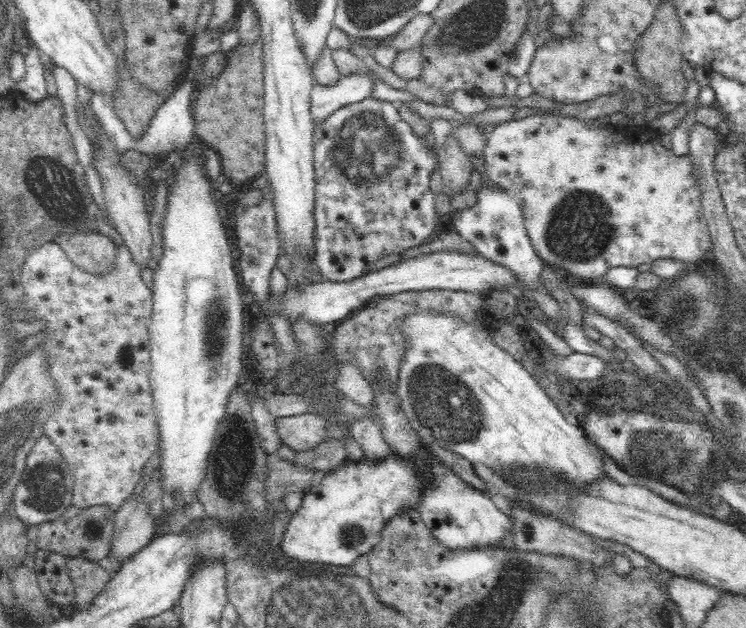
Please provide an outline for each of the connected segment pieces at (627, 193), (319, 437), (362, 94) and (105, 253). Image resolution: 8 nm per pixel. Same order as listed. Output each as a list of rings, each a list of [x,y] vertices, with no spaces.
[[[538,112],[521,120],[511,120],[504,124],[494,125],[493,130],[488,135],[486,148],[483,150],[485,168],[488,180],[493,182],[497,187],[501,187],[504,191],[517,192],[521,198],[521,209],[527,235],[533,244],[535,253],[551,267],[560,267],[573,277],[581,278],[590,282],[594,278],[603,278],[610,268],[618,268],[618,266],[628,266],[637,268],[641,264],[654,263],[659,258],[675,258],[682,260],[684,265],[696,263],[698,258],[702,258],[706,252],[713,250],[709,226],[703,213],[702,199],[700,199],[700,187],[698,187],[697,178],[694,171],[694,163],[690,154],[685,156],[677,156],[672,150],[667,150],[661,142],[656,138],[650,138],[650,134],[646,134],[646,138],[642,138],[642,134],[616,134],[612,130],[608,130],[607,125],[598,123],[594,120],[577,120],[576,118],[568,118],[550,112]]]
[[[305,413],[276,419],[277,433],[281,444],[296,452],[314,448],[325,440],[326,416],[318,413]]]
[[[358,71],[341,77],[333,86],[315,83],[310,90],[310,116],[315,128],[339,108],[370,97],[374,90],[373,71]]]
[[[74,231],[72,234],[62,233],[54,241],[62,247],[67,257],[77,267],[89,272],[89,274],[102,276],[102,274],[108,274],[114,268],[117,246],[110,237],[98,231]]]

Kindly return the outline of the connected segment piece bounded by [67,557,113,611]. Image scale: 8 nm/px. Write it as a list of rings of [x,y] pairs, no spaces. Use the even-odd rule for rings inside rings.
[[[80,557],[68,558],[67,565],[75,586],[76,610],[82,611],[98,598],[113,574],[96,561]]]

